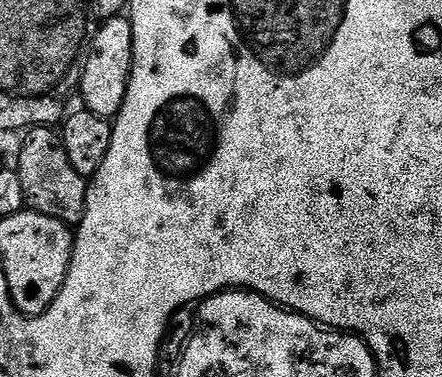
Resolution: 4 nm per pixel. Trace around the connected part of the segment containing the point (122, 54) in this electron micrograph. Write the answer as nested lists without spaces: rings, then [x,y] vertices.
[[[124,16],[105,18],[99,24],[101,26],[97,30],[95,27],[82,58],[82,69],[78,74],[78,95],[84,101],[81,102],[83,109],[112,120],[120,113],[126,100],[128,81],[132,75],[134,32],[131,21]]]

